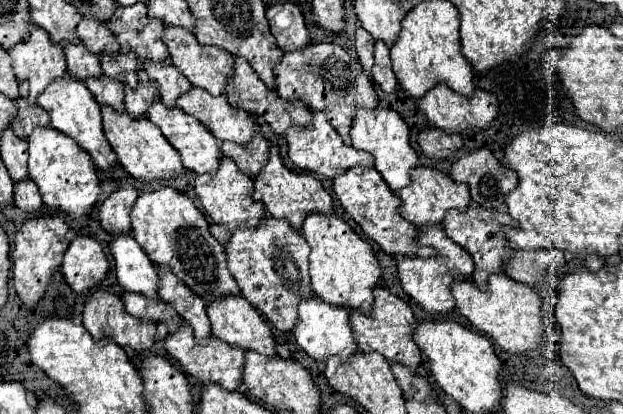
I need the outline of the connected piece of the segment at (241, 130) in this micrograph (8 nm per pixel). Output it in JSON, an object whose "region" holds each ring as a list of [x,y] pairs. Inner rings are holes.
{"region":[[[192,86],[178,98],[178,106],[198,118],[218,140],[232,140],[246,144],[254,136],[254,122],[248,120],[248,114],[226,100],[226,94],[212,96],[206,90]]]}

